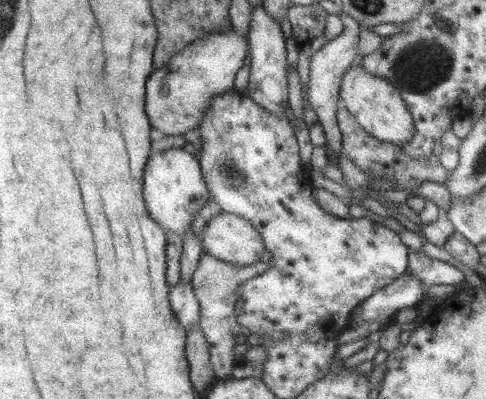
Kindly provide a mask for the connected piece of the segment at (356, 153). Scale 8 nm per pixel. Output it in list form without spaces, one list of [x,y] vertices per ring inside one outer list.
[[[348,110],[338,112],[338,124],[340,124],[343,134],[343,153],[347,154],[347,157],[369,178],[373,178],[373,180],[369,180],[370,186],[377,189],[380,177],[389,178],[395,184],[395,190],[414,190],[426,181],[437,182],[443,186],[447,181],[450,171],[441,165],[440,159],[436,155],[431,154],[426,158],[410,158],[398,144],[387,143],[368,134]]]

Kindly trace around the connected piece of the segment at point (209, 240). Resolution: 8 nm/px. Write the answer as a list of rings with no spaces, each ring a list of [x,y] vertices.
[[[223,212],[217,215],[204,227],[202,235],[204,251],[209,252],[218,260],[245,268],[259,263],[262,252],[267,250],[260,232],[256,228],[252,228],[252,224],[248,220],[232,213]]]

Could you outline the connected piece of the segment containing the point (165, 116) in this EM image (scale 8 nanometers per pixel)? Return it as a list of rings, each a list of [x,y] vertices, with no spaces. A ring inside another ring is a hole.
[[[234,28],[222,34],[208,34],[181,50],[168,66],[154,72],[146,84],[145,111],[151,128],[160,130],[166,137],[184,135],[188,130],[198,131],[200,123],[203,121],[203,114],[212,99],[234,89],[237,72],[244,66],[249,47],[247,37],[238,36]]]

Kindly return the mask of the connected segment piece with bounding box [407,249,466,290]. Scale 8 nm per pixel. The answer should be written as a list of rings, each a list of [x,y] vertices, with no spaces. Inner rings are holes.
[[[410,249],[408,270],[417,276],[426,288],[439,286],[439,284],[454,285],[465,282],[464,272],[455,265],[431,258],[422,250]]]

